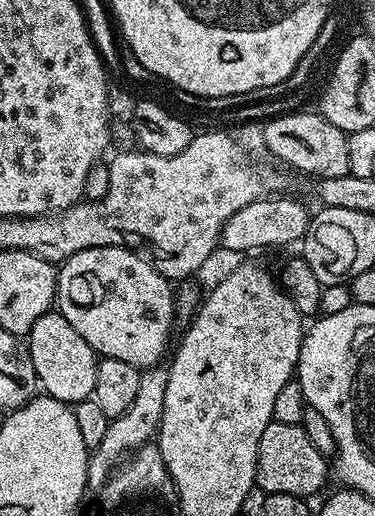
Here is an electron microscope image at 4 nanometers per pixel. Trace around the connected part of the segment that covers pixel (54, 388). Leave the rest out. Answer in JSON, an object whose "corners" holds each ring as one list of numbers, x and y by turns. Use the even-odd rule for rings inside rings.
{"corners":[[58,312,38,316,38,320,34,320,34,328,26,336,26,345,37,383,47,397,69,404,92,397,94,380,98,376,98,355,86,340,82,340,82,336,78,336,78,332,74,332,74,328,70,328,66,316]]}

